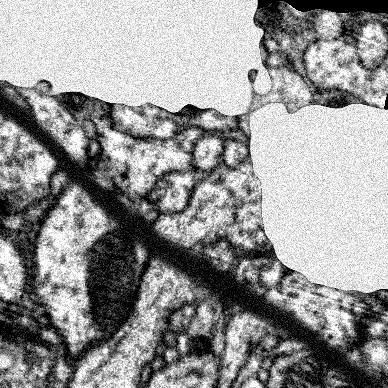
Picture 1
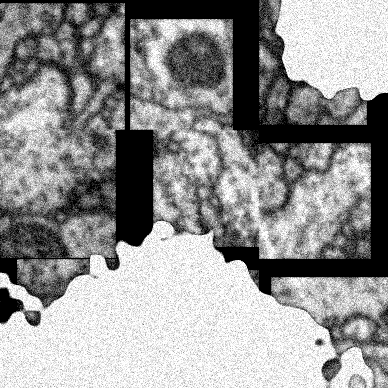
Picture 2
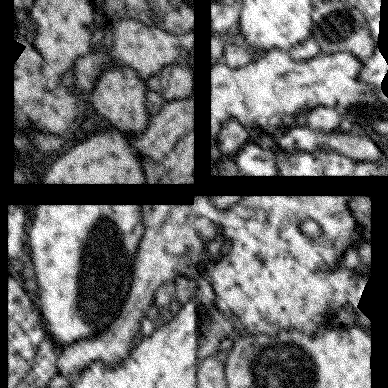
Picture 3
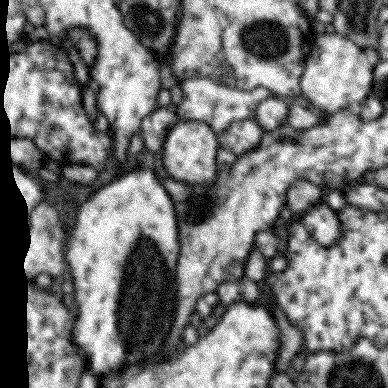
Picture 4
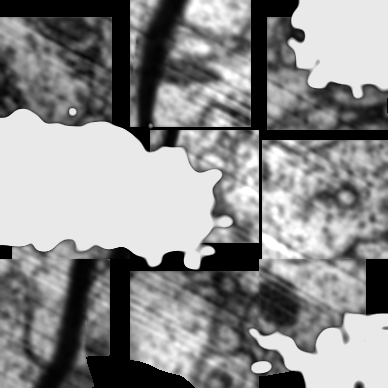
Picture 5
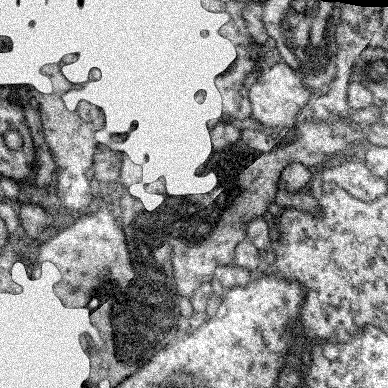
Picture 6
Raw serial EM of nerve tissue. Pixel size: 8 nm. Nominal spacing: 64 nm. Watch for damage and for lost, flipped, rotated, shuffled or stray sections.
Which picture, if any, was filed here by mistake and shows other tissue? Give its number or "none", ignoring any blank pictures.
none

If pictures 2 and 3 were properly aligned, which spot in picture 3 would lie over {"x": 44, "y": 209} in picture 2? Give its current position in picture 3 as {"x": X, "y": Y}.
{"x": 298, "y": 324}

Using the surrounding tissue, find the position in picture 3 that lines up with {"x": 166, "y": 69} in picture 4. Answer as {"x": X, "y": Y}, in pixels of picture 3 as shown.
{"x": 99, "y": 9}

